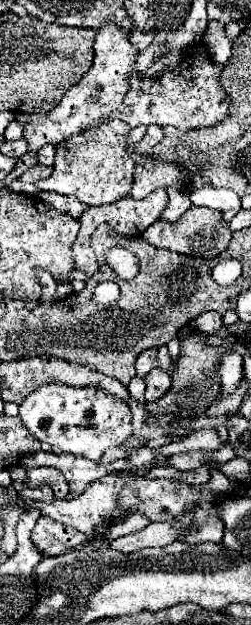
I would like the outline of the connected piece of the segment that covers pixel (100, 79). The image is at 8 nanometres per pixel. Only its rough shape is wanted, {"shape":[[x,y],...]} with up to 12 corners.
{"shape":[[113,23],[61,103],[19,113],[29,151],[121,119],[213,127],[227,117],[203,43],[161,79]]}

